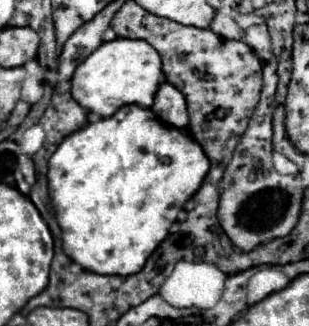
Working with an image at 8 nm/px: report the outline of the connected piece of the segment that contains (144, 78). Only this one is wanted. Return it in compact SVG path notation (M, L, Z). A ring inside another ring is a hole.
M114 39L108 43L102 43L94 53L90 53L74 71L72 77L72 97L88 111L98 113L100 117L110 117L114 115L122 105L140 105L140 107L152 107L154 93L162 81L162 65L160 65L160 55L158 51L148 45L142 39Z

